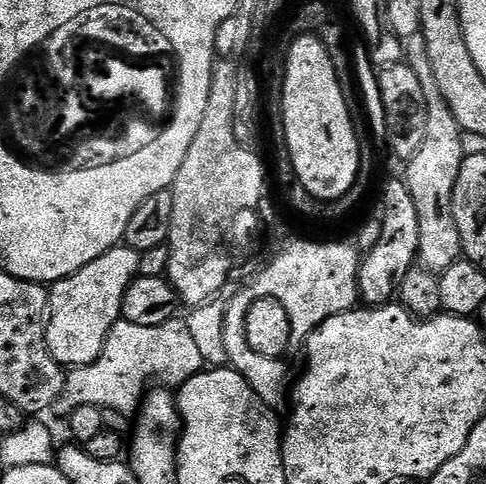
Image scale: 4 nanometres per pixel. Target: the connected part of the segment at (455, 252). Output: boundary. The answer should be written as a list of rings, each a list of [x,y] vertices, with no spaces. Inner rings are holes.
[[[422,33],[413,35],[405,43],[405,64],[421,79],[421,87],[425,90],[425,99],[429,103],[429,124],[425,129],[425,143],[421,151],[406,162],[405,180],[409,187],[409,195],[413,195],[413,203],[417,203],[417,220],[421,226],[421,243],[419,244],[418,264],[436,275],[444,273],[453,263],[463,257],[461,231],[457,227],[457,219],[453,219],[453,191],[457,183],[457,175],[461,175],[461,167],[465,156],[463,140],[465,134],[453,119],[453,111],[449,111],[449,103],[445,103],[445,95],[441,95],[441,87],[433,75],[433,63],[429,63],[429,51],[425,47]]]

